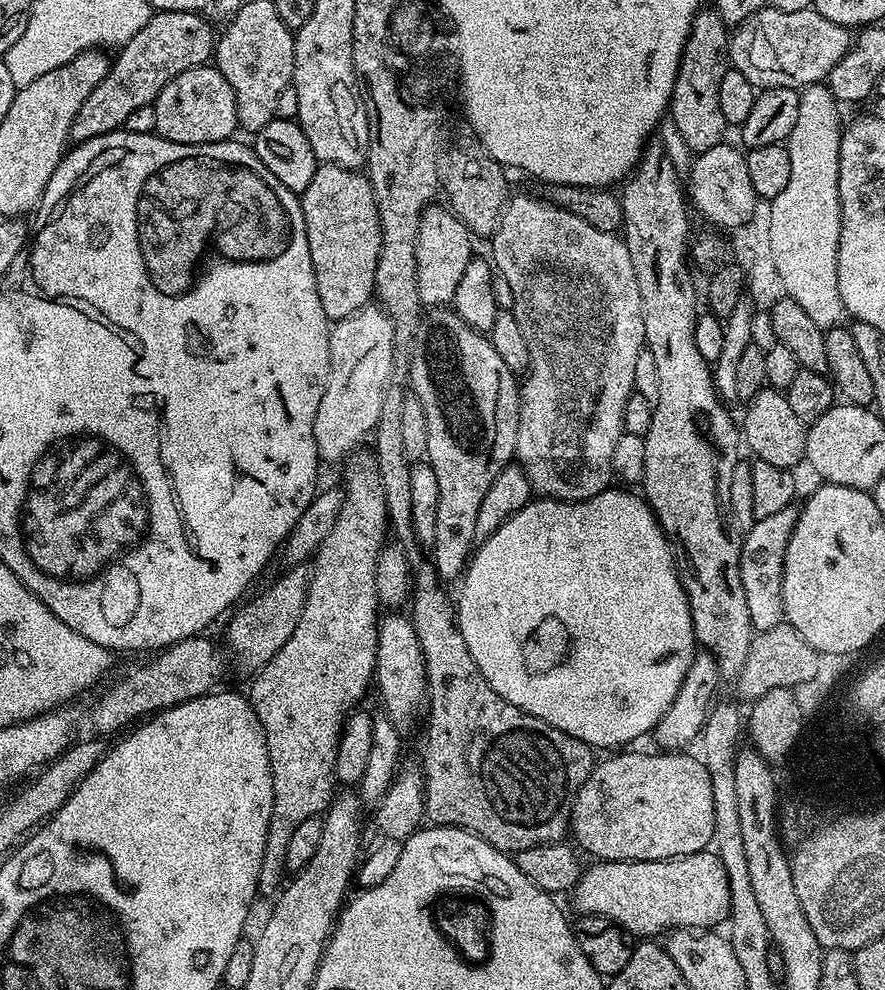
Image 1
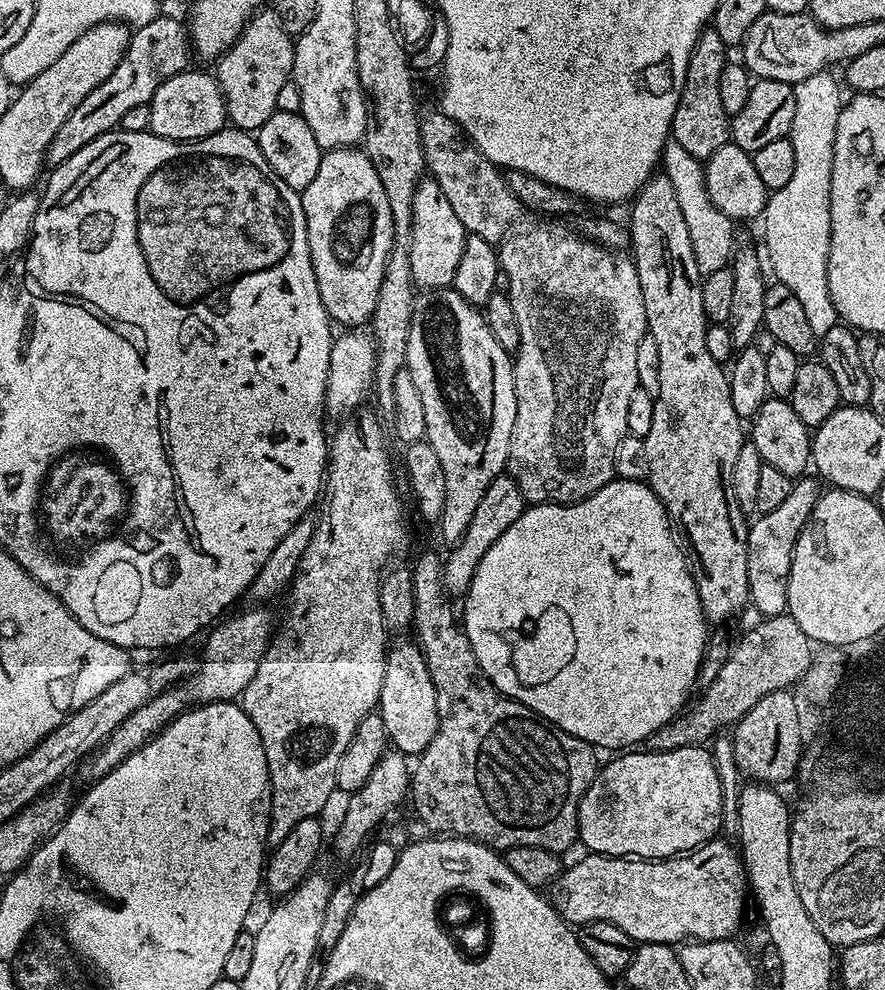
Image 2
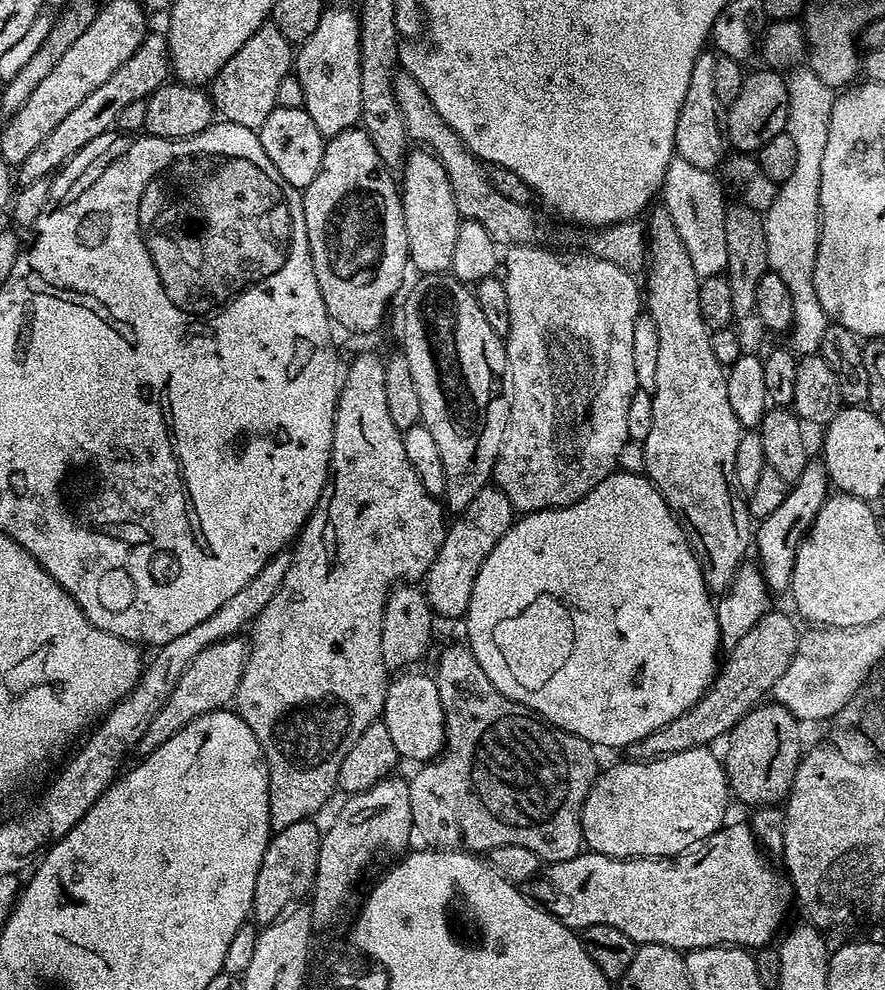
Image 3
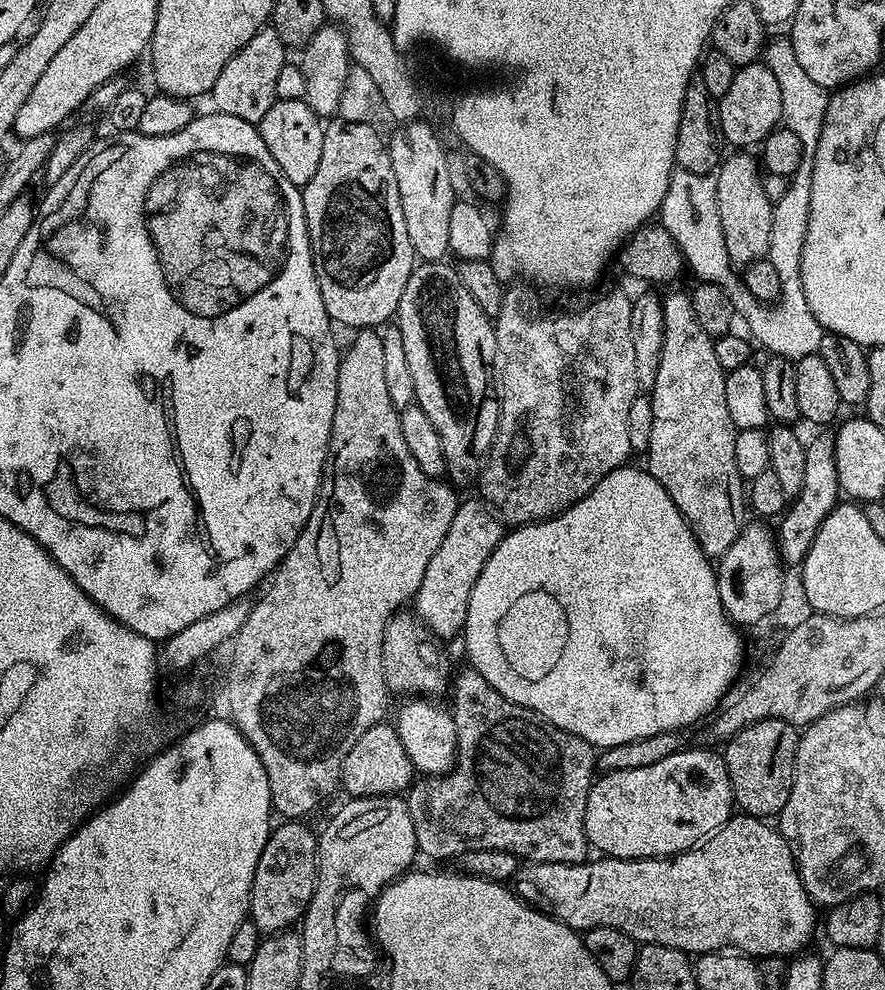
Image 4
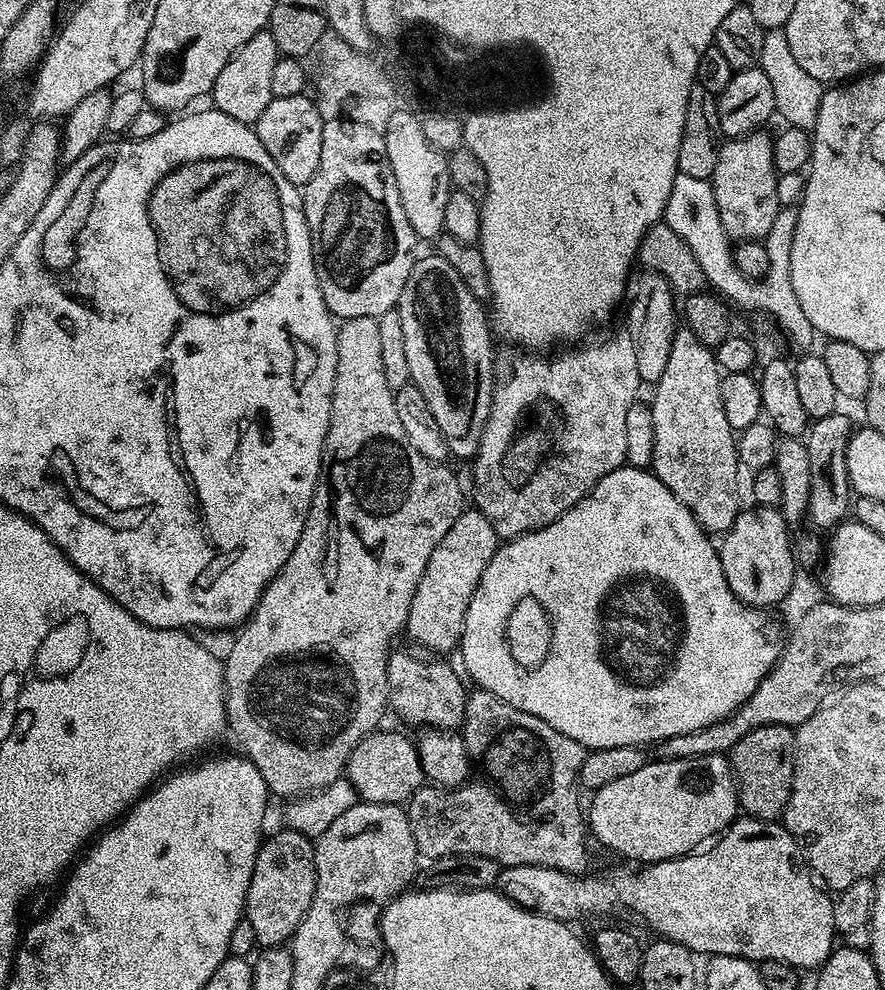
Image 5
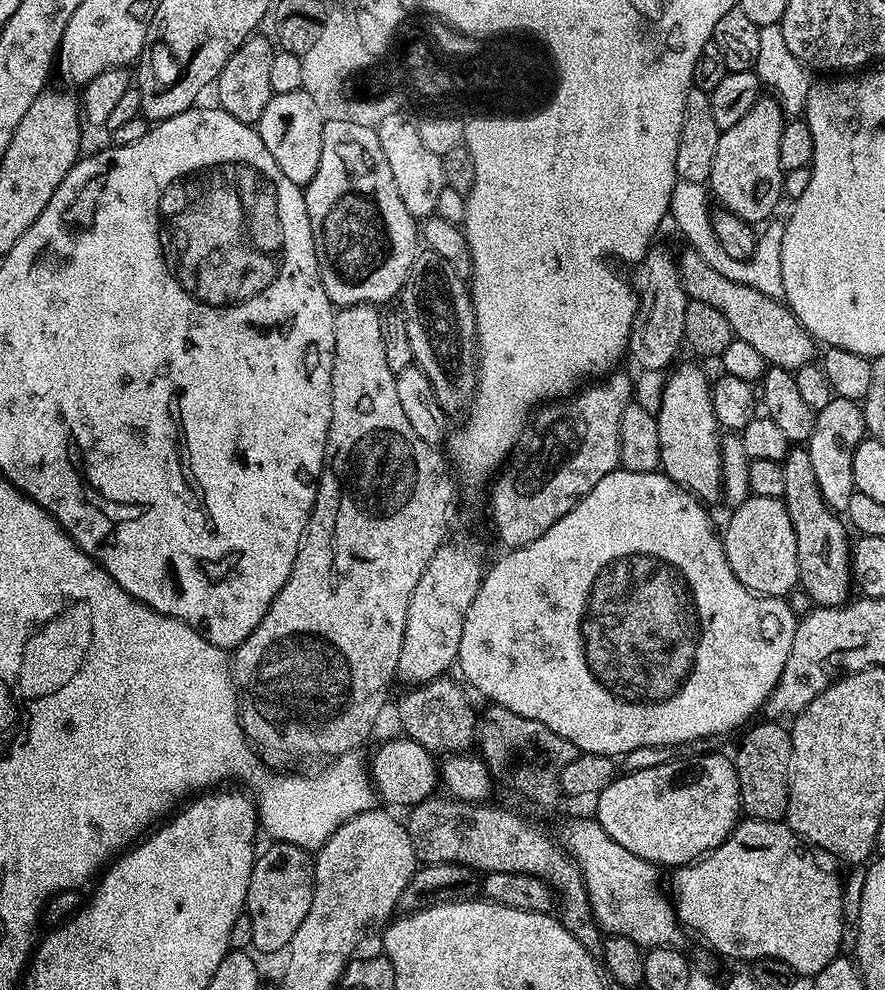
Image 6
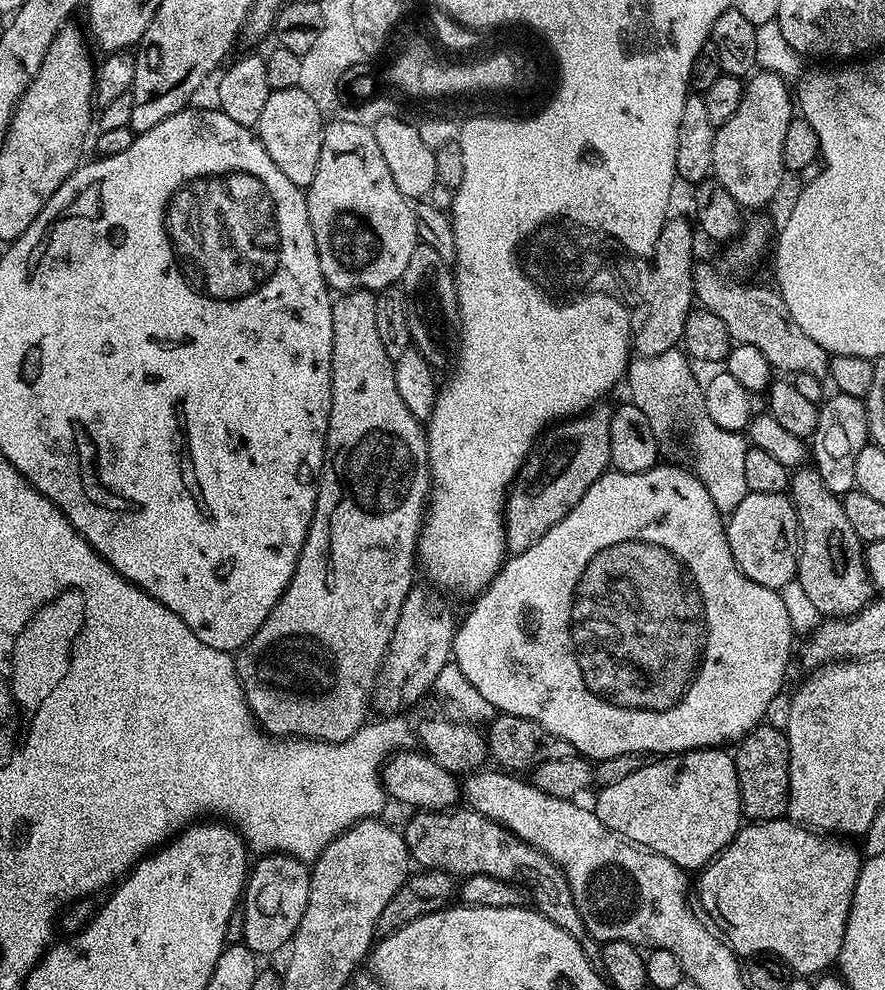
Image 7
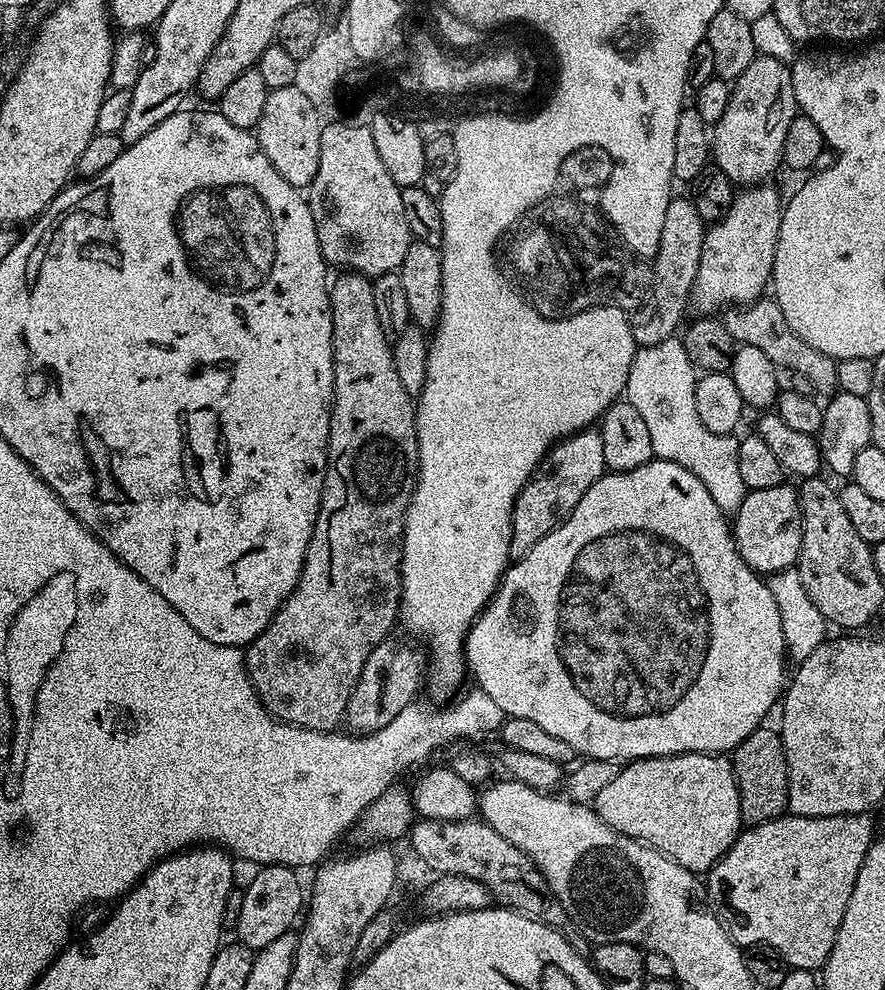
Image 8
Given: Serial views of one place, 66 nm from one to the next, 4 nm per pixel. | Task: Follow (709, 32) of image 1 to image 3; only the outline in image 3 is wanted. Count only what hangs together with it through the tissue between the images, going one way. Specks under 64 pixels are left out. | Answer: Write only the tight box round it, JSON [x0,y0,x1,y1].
[674,51,726,172]

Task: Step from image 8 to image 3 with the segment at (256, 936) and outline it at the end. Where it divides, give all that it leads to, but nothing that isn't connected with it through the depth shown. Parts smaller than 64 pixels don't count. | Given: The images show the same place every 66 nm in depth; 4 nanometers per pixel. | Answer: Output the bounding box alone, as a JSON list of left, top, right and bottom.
[252,819,322,925]

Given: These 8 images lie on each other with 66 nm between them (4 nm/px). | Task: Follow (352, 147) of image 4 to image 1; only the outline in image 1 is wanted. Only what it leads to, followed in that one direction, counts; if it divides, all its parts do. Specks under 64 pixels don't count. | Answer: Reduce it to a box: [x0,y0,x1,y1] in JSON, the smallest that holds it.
[299,163,382,322]

